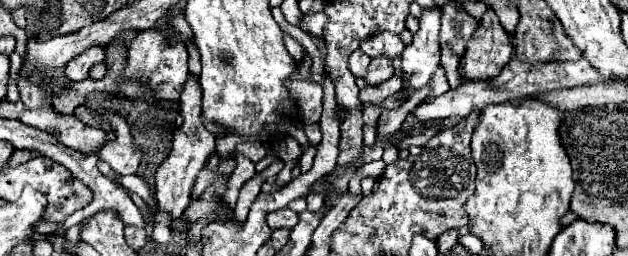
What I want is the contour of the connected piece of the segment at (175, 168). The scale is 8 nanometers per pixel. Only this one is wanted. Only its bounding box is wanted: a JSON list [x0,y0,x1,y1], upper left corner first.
[155,76,215,218]

